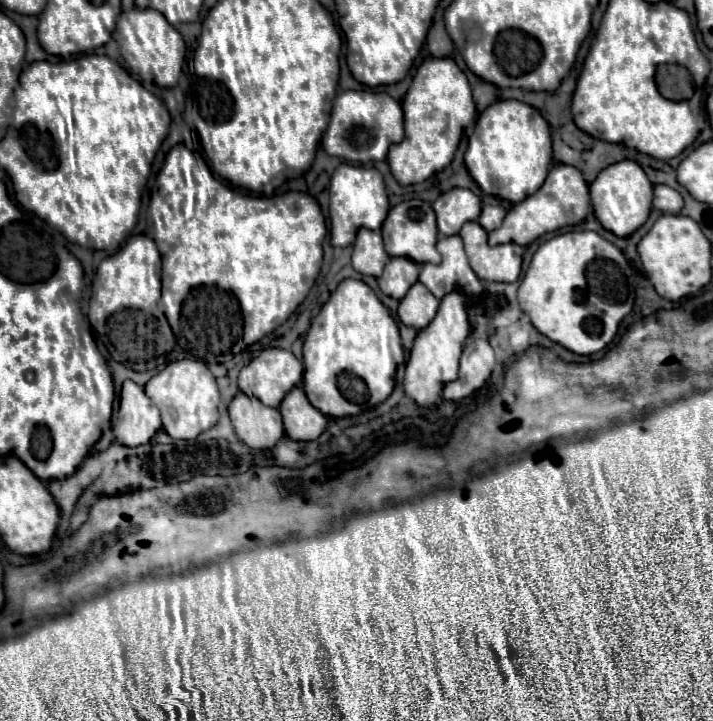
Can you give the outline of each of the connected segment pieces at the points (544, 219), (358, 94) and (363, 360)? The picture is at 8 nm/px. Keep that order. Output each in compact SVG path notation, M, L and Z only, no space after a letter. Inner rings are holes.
M555 164L545 180L545 184L529 198L523 202L517 202L511 210L508 210L507 216L501 227L488 233L488 243L491 246L517 242L519 246L527 246L529 242L537 240L539 236L559 230L563 226L575 226L585 220L589 214L589 188L587 182L583 180L581 172L573 166L567 164Z
M341 90L333 102L327 132L323 134L323 148L329 156L367 164L385 160L389 146L401 142L403 138L403 110L395 98L385 92Z
M343 280L331 294L321 312L313 318L311 330L303 344L303 390L313 406L325 416L341 418L355 416L365 406L381 404L395 386L395 370L405 363L398 322L389 309L381 304L377 294L361 280Z

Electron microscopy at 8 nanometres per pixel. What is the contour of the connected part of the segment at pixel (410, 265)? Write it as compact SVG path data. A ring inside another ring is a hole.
M391 258L389 266L385 266L385 274L379 278L379 288L383 294L391 298L403 298L419 278L419 264L409 258Z

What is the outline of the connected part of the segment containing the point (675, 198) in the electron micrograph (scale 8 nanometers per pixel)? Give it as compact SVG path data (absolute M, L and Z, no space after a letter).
M657 184L653 192L653 206L665 214L679 214L679 210L683 208L683 198L677 190L665 184Z

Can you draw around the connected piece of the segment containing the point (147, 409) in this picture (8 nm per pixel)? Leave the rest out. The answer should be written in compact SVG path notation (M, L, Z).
M133 380L123 382L117 422L113 426L115 440L123 446L147 444L151 436L161 430L161 418L157 406L147 398L143 386Z

